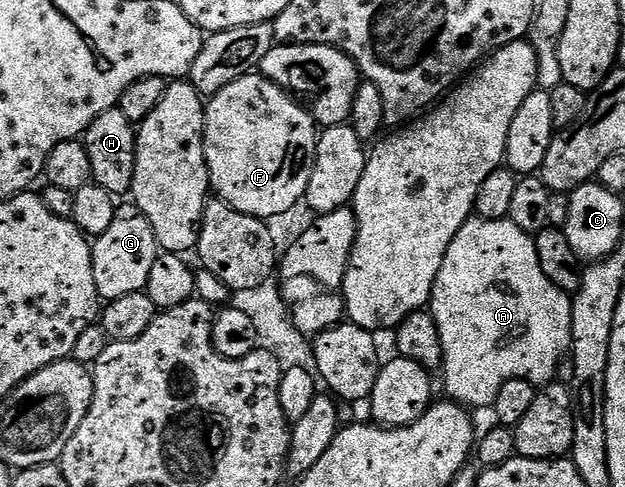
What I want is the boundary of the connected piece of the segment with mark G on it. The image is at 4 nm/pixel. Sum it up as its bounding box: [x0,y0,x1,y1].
[92,205,158,300]

